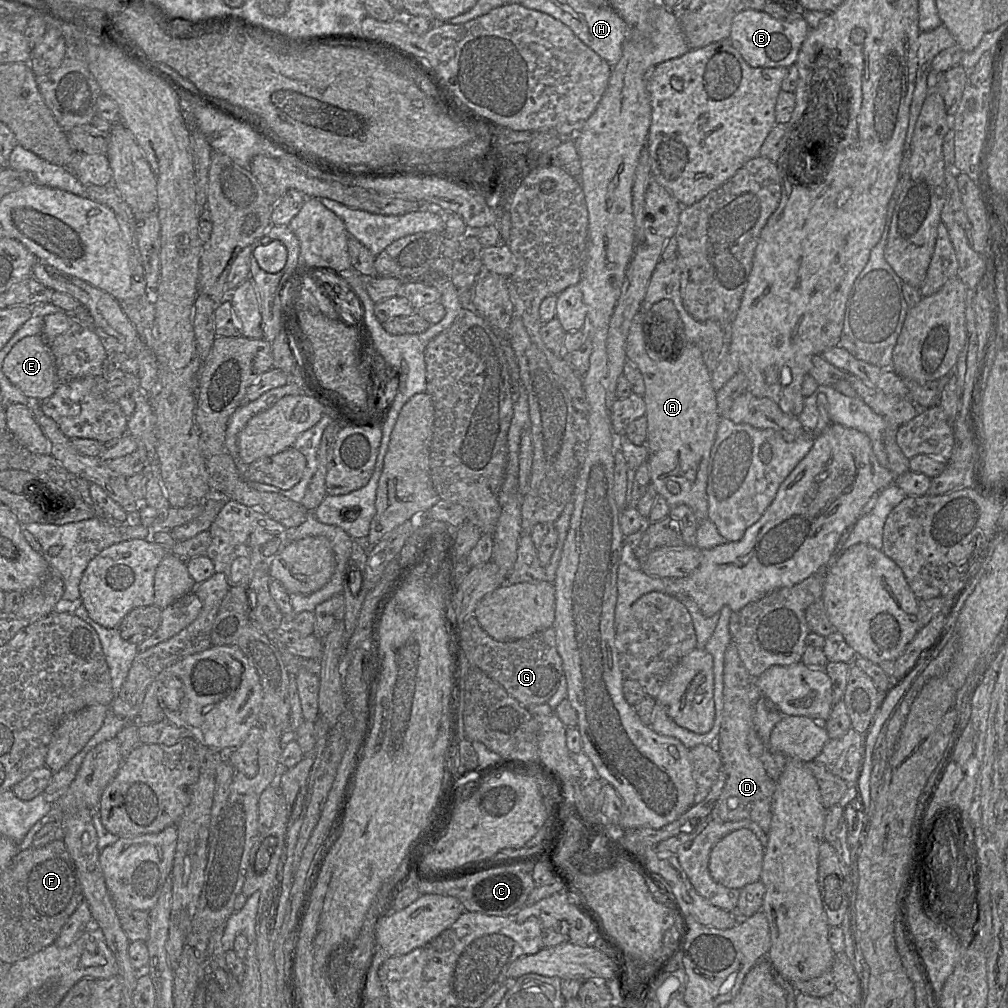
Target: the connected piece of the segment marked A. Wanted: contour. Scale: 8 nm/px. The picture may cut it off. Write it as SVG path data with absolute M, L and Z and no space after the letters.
M640 311L634 316L625 349L627 360L639 369L645 384L650 484L670 506L689 506L700 523L708 519L708 466L721 419L711 373L695 344L685 344L675 359L656 354L645 339L643 318Z

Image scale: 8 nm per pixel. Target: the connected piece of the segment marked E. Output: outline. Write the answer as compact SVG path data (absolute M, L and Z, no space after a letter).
M42 335L28 336L17 342L5 357L2 370L30 399L46 400L58 386L54 356Z

